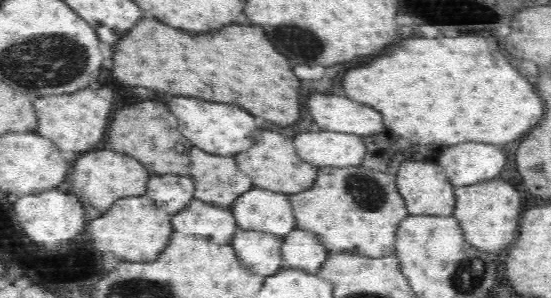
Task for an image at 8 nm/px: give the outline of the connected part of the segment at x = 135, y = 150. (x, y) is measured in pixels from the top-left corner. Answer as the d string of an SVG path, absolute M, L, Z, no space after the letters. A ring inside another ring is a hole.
M144 101L140 105L120 109L116 113L116 117L126 127L110 127L108 129L106 145L104 145L106 149L120 151L124 155L132 155L134 159L137 159L149 171L150 175L156 175L157 173L184 173L189 175L191 159L189 158L188 145L186 145L188 141L186 139L182 141L182 135L178 135L176 117L170 113L170 109L166 105L156 103L156 101ZM144 113L150 113L150 119L144 119ZM170 141L172 141L172 145L174 143L176 145L174 147L166 147L166 143L170 143ZM176 147L180 147L182 151L178 153Z

